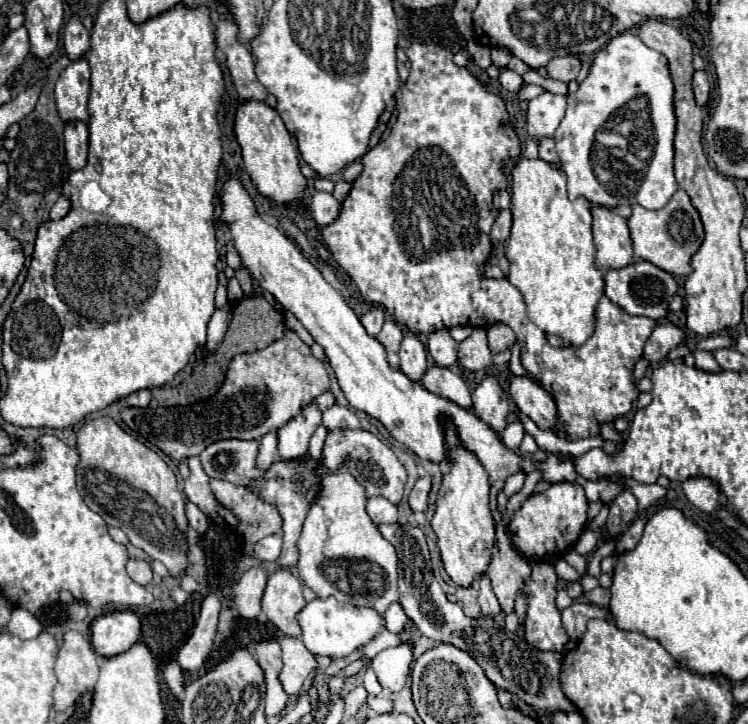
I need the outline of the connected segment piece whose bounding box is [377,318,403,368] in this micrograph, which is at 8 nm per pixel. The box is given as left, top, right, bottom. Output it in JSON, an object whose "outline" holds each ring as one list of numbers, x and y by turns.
{"outline":[[387,318,381,332,377,334,377,340,383,342,385,350,387,350,387,356,389,356,389,364,393,368,399,368,399,344,401,344,401,336,403,336,403,330,401,326,393,320,393,318]]}

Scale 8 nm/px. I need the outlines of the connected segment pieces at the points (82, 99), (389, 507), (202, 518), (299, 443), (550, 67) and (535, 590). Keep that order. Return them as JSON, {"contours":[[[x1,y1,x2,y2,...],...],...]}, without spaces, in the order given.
{"contours":[[[79,58,71,62,55,84,55,102,61,118,87,122,87,100,89,100,89,62]],[[371,496,367,500,367,514,375,524,379,524,379,522,391,524,391,522,397,522,397,516,399,516,397,506,391,504,389,500,385,500,383,496]],[[187,502,187,518,189,518,189,526,191,528,209,528,209,520,207,520,207,516,195,506,195,504,191,504,191,502]],[[315,402,307,404,295,418,277,430,279,436,279,454,283,460,299,458,307,454,309,438,315,428,321,424,321,410]],[[567,54,567,56,555,56,547,64,547,76,553,80,561,82,571,82,577,78,581,70,581,58,577,54]],[[537,562,533,566,531,576,525,580,525,592,529,596,529,610,527,610,527,618,525,618,525,638,535,648,551,650,551,652,563,650,565,644,569,642,569,636,561,622,561,612,555,606,555,594,557,594,555,584,557,584,557,574,555,574,553,564,549,564,549,562]]]}

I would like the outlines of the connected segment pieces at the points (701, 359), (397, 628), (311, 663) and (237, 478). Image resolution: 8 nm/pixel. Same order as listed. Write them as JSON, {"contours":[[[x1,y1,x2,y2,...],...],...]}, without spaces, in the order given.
{"contours":[[[696,350,693,355,695,358,695,368,699,368,703,372,711,372,711,374,721,372,721,366,713,360,713,352]],[[397,602,391,604,389,610,385,612,385,628,389,632,401,632,405,628,405,624,407,624,407,616,405,616,403,608]],[[285,636,281,643,283,672,281,682,289,696,299,696,303,682,315,672,315,656,303,646,299,638]],[[219,440,201,452,201,464,209,478,247,486,265,476,257,466,257,454,257,440]]]}

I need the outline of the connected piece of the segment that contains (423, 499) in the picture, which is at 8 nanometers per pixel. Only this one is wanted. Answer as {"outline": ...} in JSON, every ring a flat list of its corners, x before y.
{"outline":[[423,476,415,482,415,486,409,494,409,506,413,512,425,512,427,510,429,490,431,490,431,476]]}

